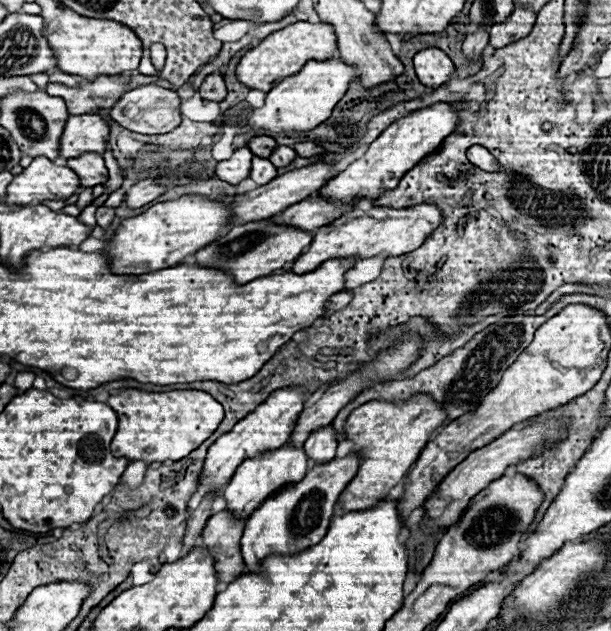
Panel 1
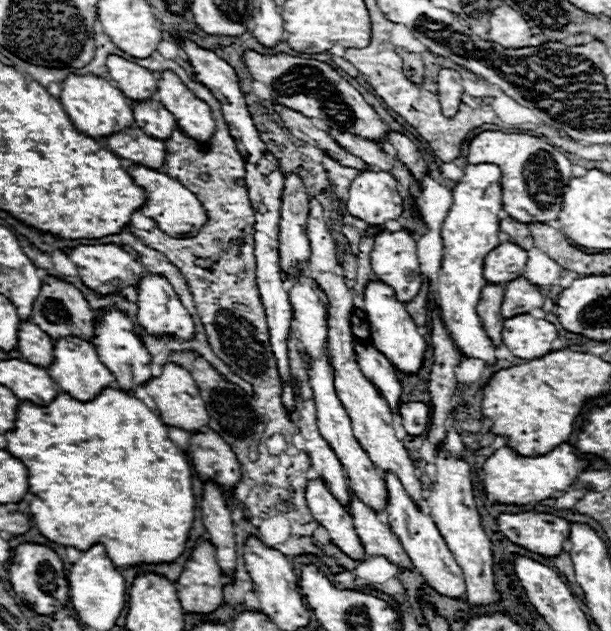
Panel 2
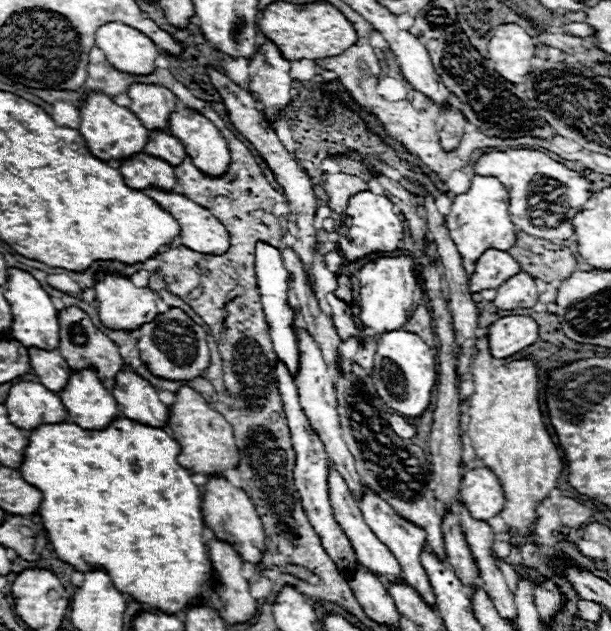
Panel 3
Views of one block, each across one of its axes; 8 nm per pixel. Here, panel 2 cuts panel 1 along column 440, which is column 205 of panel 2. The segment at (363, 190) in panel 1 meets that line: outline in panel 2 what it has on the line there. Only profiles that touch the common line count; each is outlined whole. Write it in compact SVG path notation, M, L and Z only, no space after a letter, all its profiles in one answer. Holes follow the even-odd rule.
M164 70L158 76L156 100L172 112L178 128L182 128L186 136L194 136L194 140L210 140L214 134L214 118L208 104L196 98L174 72Z

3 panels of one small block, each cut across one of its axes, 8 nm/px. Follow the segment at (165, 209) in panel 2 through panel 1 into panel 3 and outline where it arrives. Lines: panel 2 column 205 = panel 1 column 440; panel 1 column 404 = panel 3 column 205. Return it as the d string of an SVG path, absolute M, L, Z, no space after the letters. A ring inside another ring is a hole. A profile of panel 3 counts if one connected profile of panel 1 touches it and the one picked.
M156 186L146 188L146 194L154 196L154 200L158 200L158 204L178 220L180 238L186 248L202 254L222 254L230 248L228 230L204 206L194 204L182 194L166 192Z

